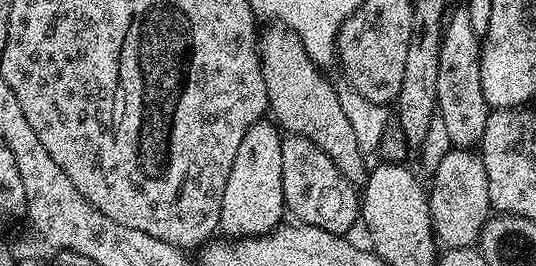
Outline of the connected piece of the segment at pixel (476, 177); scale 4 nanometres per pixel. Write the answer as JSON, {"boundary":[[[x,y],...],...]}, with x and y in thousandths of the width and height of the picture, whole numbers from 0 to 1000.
{"boundary":[[[840,556],[823,590],[808,650],[808,711],[799,714],[800,805],[808,872],[830,936],[873,936],[888,925],[916,812],[909,733],[909,643],[896,586],[871,560]]]}

